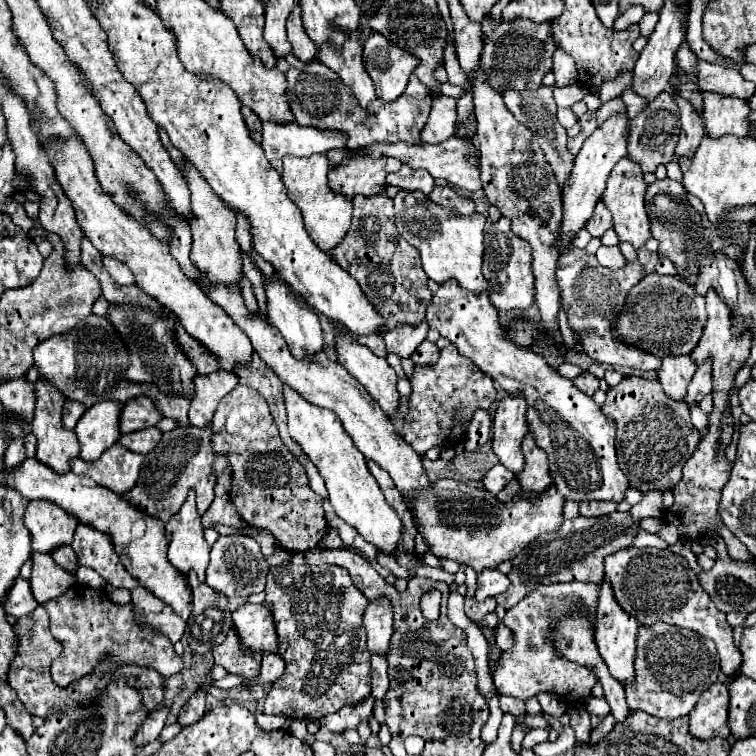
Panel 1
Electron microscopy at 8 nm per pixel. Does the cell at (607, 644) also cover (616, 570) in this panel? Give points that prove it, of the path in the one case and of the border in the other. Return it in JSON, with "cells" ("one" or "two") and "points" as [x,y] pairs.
{"cells":"two","points":[[603,582],[608,582],[611,585],[614,599],[616,599],[618,605],[626,613],[635,617],[638,620],[639,626]]}

